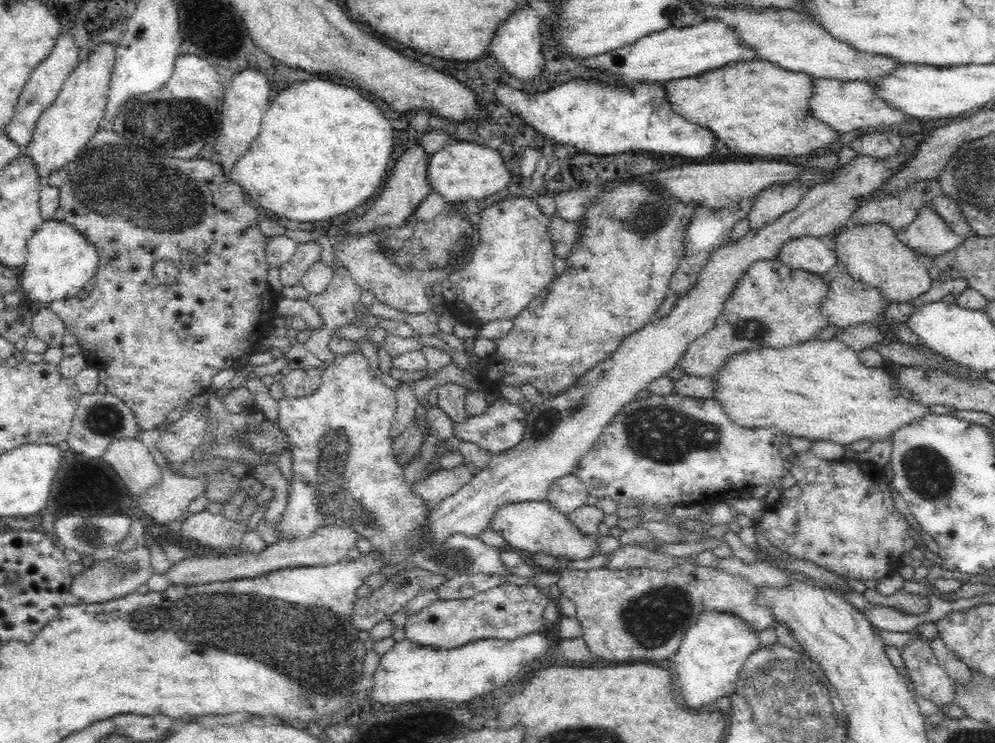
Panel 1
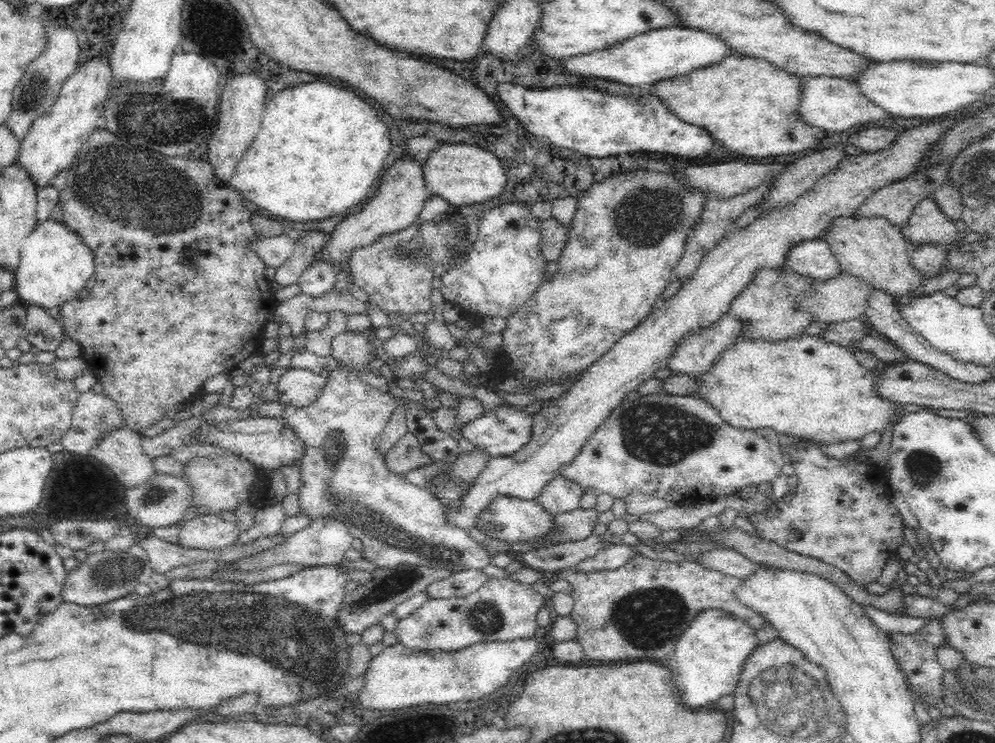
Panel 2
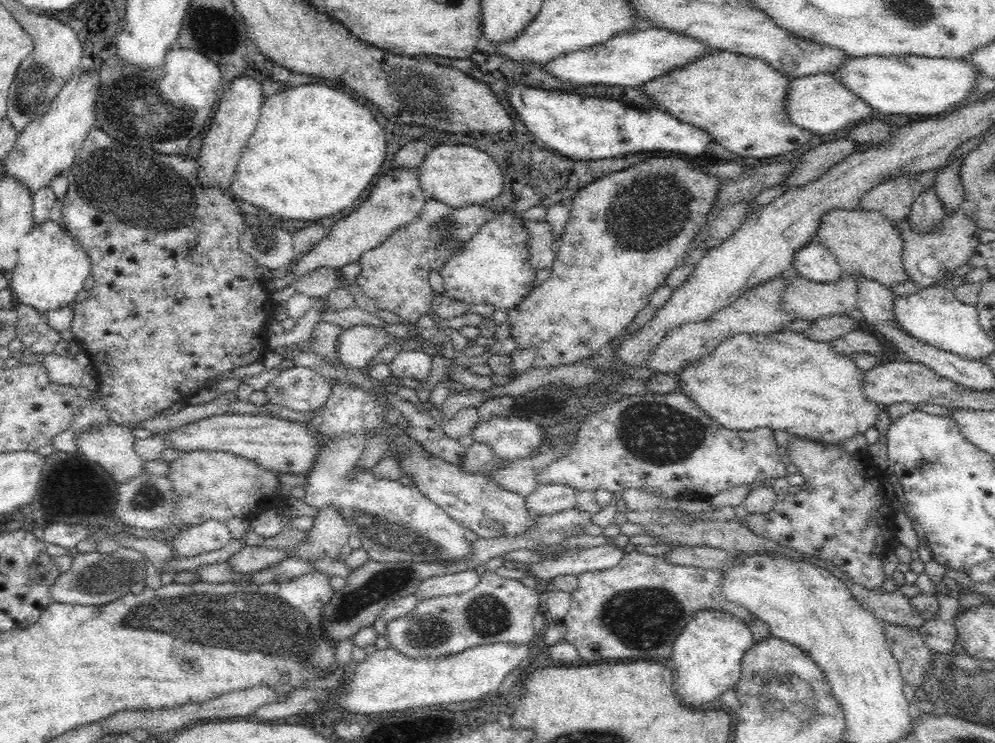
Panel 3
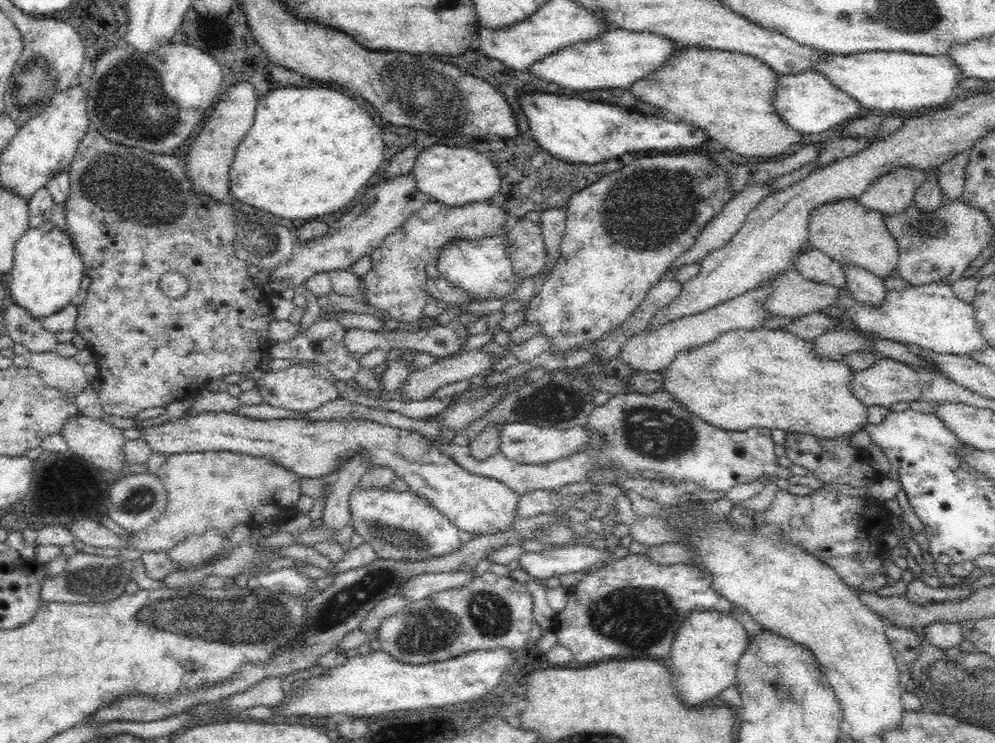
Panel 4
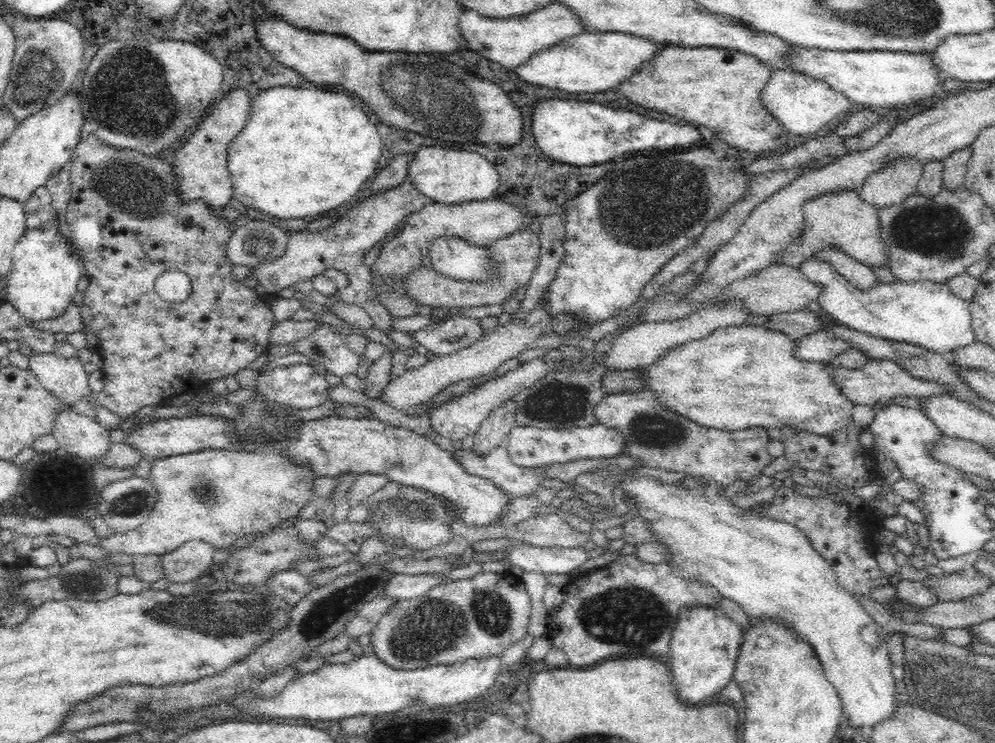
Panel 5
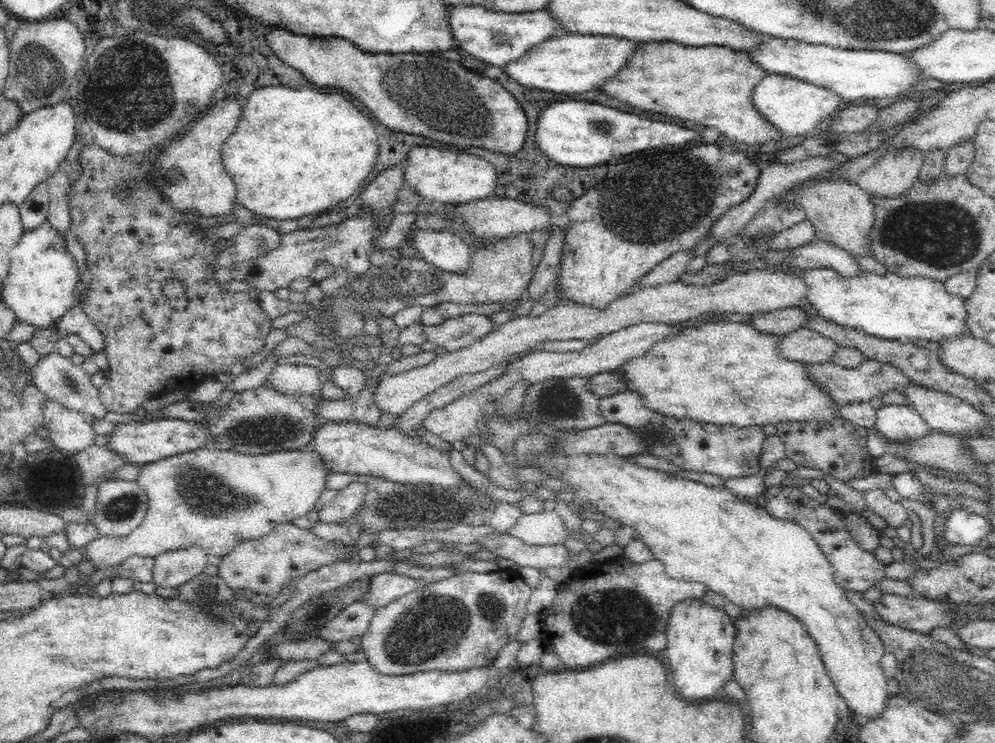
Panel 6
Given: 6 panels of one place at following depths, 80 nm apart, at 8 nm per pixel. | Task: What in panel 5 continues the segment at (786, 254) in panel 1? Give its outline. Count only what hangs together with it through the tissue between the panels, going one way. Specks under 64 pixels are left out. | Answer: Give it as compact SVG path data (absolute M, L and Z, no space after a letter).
M817 257L806 258L798 269L808 280L823 286L818 303L828 316L838 324L858 332L876 338L918 345L946 356L960 347L979 341L971 325L969 302L952 294L946 282L906 283L898 280L884 284L878 281L869 291L858 291L829 262Z

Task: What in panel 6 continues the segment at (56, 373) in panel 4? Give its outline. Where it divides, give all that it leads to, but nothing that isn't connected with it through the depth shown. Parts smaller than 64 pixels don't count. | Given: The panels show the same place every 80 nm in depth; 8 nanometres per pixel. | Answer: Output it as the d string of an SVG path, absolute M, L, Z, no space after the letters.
M51 352L40 356L31 373L35 385L54 402L62 404L66 409L83 413L90 419L100 420L100 418L105 418L106 410L102 408L102 403L100 404L99 390L90 382L90 375L82 369L82 364L76 365L70 357Z

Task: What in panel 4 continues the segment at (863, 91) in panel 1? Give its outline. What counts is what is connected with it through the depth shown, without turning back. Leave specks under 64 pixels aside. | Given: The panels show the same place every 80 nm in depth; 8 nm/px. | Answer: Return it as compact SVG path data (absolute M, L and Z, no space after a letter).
M813 70L779 75L773 106L784 122L801 134L820 134L826 130L838 132L846 122L869 112L855 98L834 86L827 76Z

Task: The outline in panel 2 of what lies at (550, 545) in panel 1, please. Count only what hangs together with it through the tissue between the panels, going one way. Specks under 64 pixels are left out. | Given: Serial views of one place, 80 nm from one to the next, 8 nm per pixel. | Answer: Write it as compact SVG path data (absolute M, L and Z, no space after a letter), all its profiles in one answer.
M499 496L492 500L488 508L480 513L477 528L485 532L489 538L508 543L528 543L534 548L557 545L565 542L547 542L555 531L554 514L550 514L535 500L522 500L516 497Z

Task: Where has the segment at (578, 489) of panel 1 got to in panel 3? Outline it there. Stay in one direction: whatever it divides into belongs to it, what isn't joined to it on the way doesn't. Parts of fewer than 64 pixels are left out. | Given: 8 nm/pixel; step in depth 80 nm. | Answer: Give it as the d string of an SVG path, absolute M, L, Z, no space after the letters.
M557 482L539 484L536 490L525 498L525 505L531 512L540 515L554 514L566 509L577 508L575 488Z

